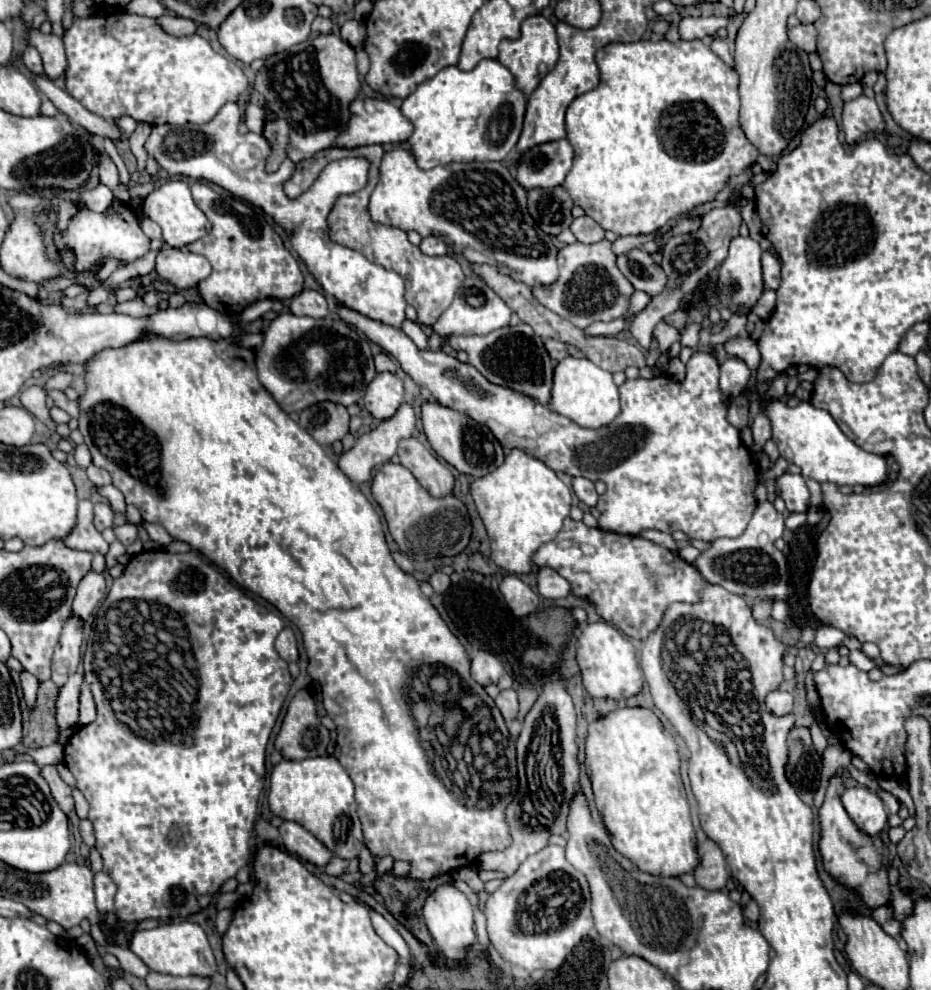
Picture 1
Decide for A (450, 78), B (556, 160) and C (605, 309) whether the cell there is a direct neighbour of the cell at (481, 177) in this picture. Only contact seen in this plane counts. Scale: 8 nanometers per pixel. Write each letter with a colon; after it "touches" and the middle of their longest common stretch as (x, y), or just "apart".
A: touches (450, 162)
B: touches (518, 180)
C: touches (556, 278)

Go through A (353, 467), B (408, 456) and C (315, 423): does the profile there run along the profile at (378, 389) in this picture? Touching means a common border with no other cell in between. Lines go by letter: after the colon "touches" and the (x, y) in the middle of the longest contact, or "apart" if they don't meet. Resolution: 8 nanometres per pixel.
A: touches (392, 414)
B: apart
C: apart

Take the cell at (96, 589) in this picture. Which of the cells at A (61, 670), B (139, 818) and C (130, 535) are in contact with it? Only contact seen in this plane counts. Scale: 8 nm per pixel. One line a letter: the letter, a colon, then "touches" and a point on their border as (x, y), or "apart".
A: touches (76, 620)
B: touches (101, 601)
C: apart

